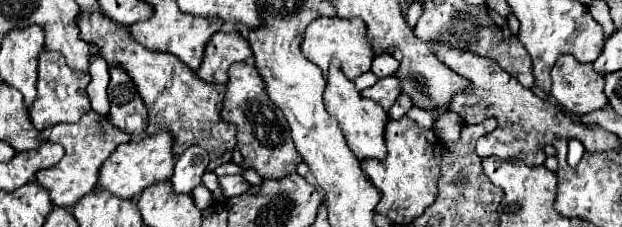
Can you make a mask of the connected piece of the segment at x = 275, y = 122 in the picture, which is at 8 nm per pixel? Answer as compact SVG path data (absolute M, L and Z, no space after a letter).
M234 62L228 70L228 84L226 94L222 102L222 120L236 126L236 150L234 150L234 162L246 162L240 164L244 168L256 170L262 178L280 180L294 172L296 164L302 160L298 156L298 150L294 148L294 142L290 140L290 128L286 128L286 120L278 108L270 102L264 90L264 80L260 78L256 66L248 62Z

